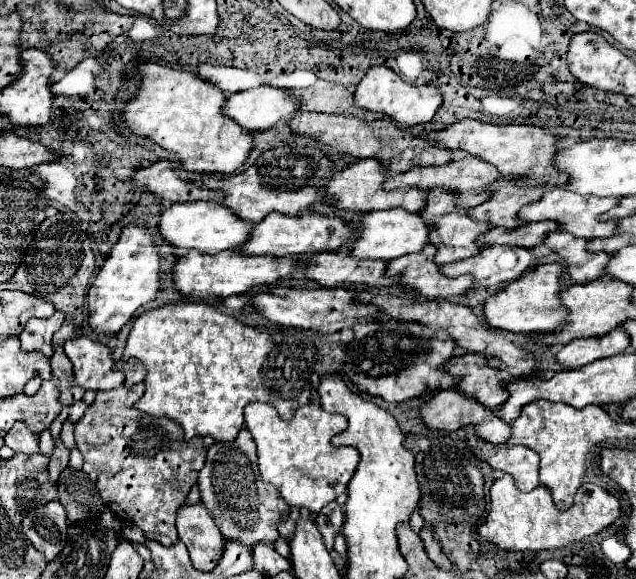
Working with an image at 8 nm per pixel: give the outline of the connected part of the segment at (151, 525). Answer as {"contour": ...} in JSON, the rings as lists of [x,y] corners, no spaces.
{"contour":[[[143,384],[97,392],[95,402],[75,426],[75,442],[85,458],[83,472],[97,486],[101,500],[111,504],[109,510],[121,522],[139,526],[145,538],[169,546],[179,538],[175,516],[191,486],[197,484],[197,474],[205,464],[205,448],[201,438],[187,442],[181,426],[169,418],[141,414],[135,408],[141,396]]]}

